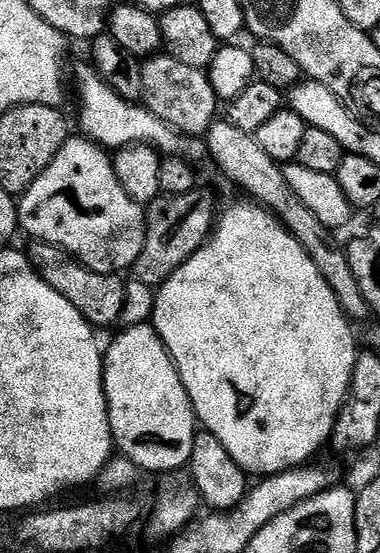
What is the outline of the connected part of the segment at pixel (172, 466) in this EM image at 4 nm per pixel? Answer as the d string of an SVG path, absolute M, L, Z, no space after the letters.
M151 323L125 327L104 352L104 397L108 403L110 430L115 447L123 459L144 472L176 472L187 469L188 459L194 450L194 438L198 431L196 411L192 408L190 394L182 386L172 355L166 350L162 338Z

